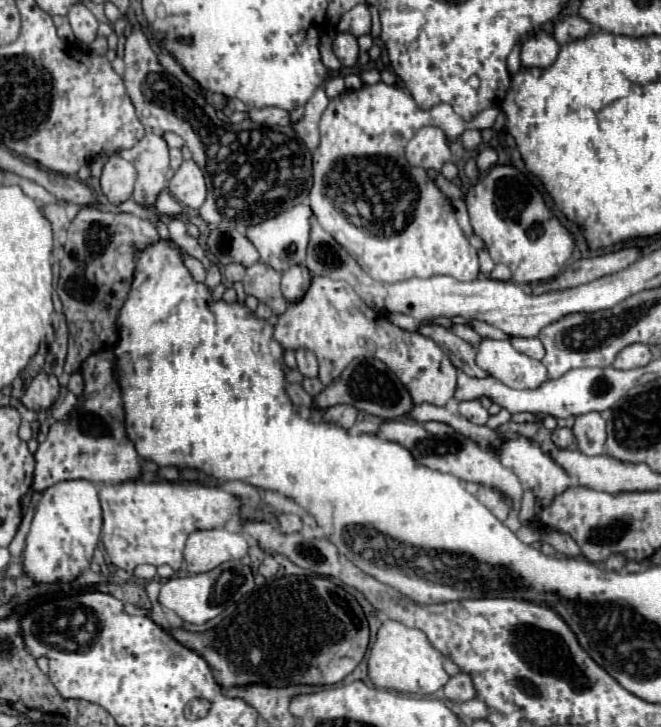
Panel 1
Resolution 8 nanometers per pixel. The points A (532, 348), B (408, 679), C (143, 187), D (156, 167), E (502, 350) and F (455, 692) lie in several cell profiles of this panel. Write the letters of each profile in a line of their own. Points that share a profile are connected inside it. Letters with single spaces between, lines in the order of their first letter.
A
B
C D
E
F

